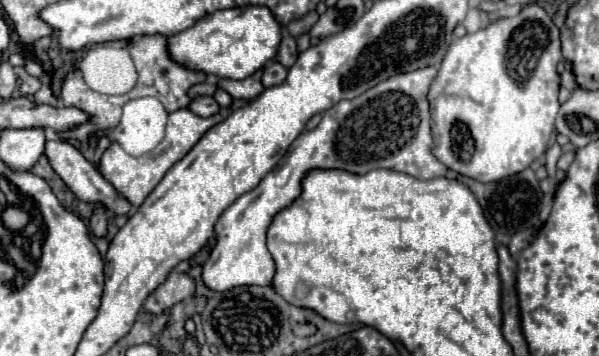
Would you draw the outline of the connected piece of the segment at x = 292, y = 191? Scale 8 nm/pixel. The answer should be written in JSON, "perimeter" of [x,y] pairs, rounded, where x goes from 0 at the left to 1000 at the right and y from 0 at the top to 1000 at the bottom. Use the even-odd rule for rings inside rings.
{"perimeter":[[[698,191],[694,202],[651,213],[628,236],[628,247],[614,247],[614,258],[588,281],[568,281],[544,309],[534,348],[524,365],[508,365],[424,534],[404,545],[371,596],[357,635],[361,691],[337,764],[341,798],[361,820],[394,803],[454,803],[457,730],[444,691],[444,652],[454,612],[501,551],[504,506],[518,478],[561,472],[588,489],[611,489],[628,472],[648,472],[701,506],[741,494],[748,472],[718,427],[721,382],[711,264],[725,213],[728,191]],[[684,275],[691,287],[688,309]]]}

